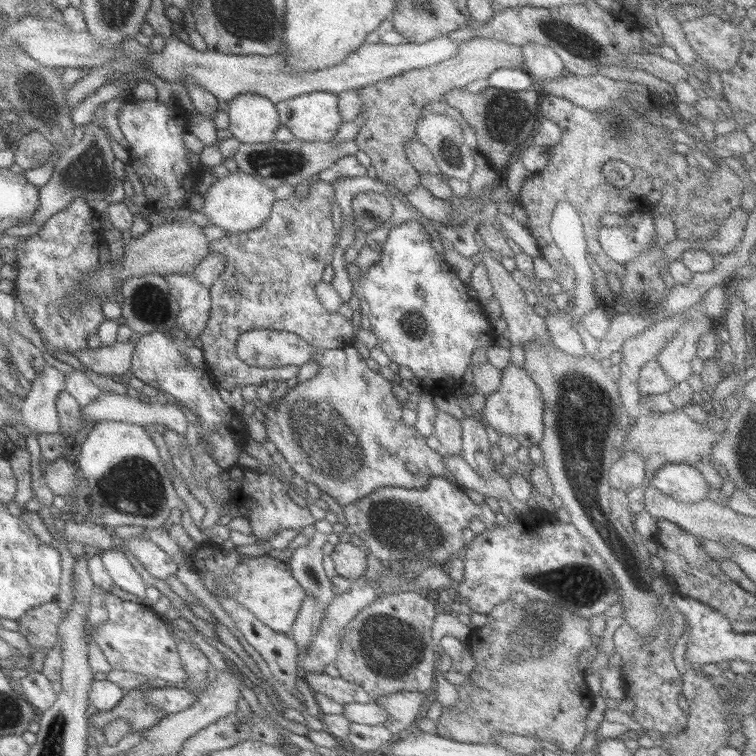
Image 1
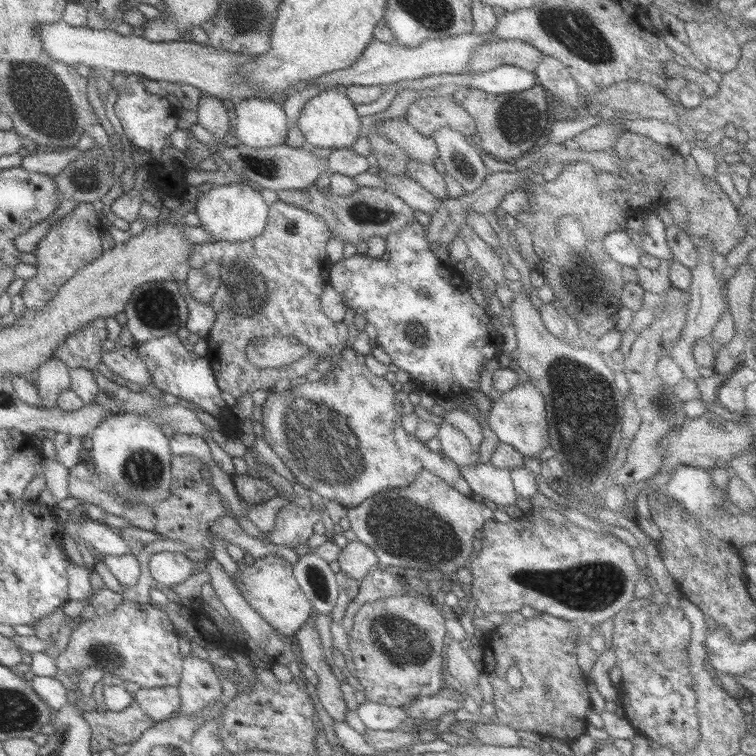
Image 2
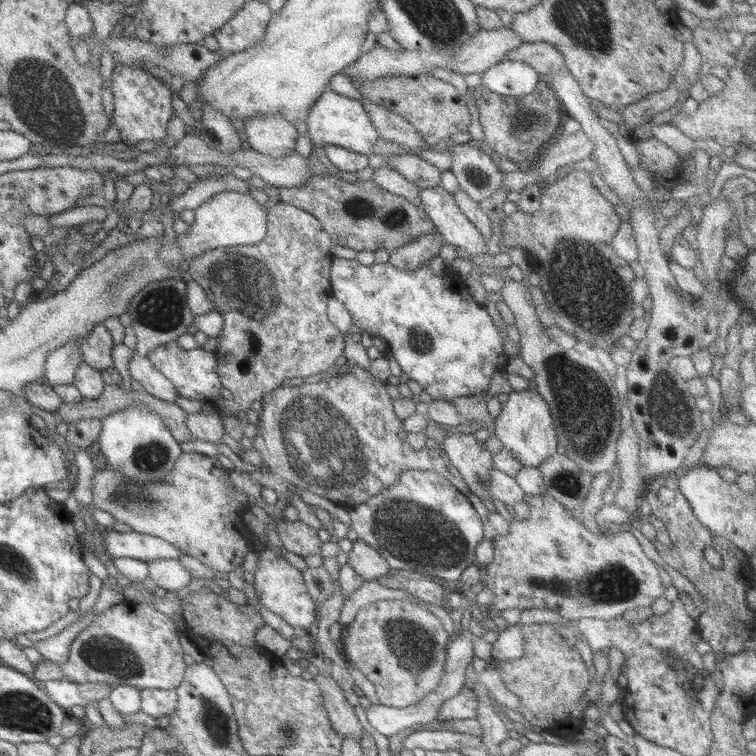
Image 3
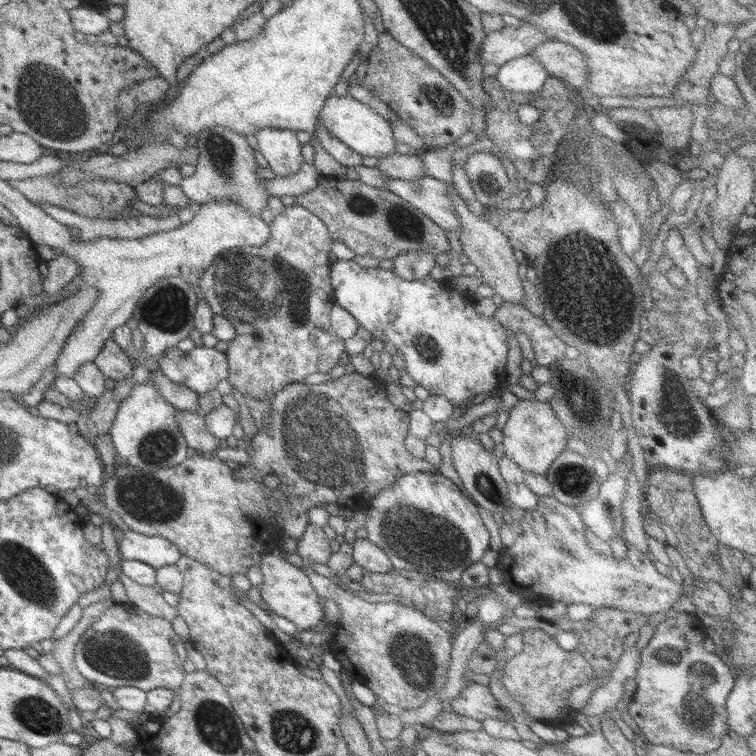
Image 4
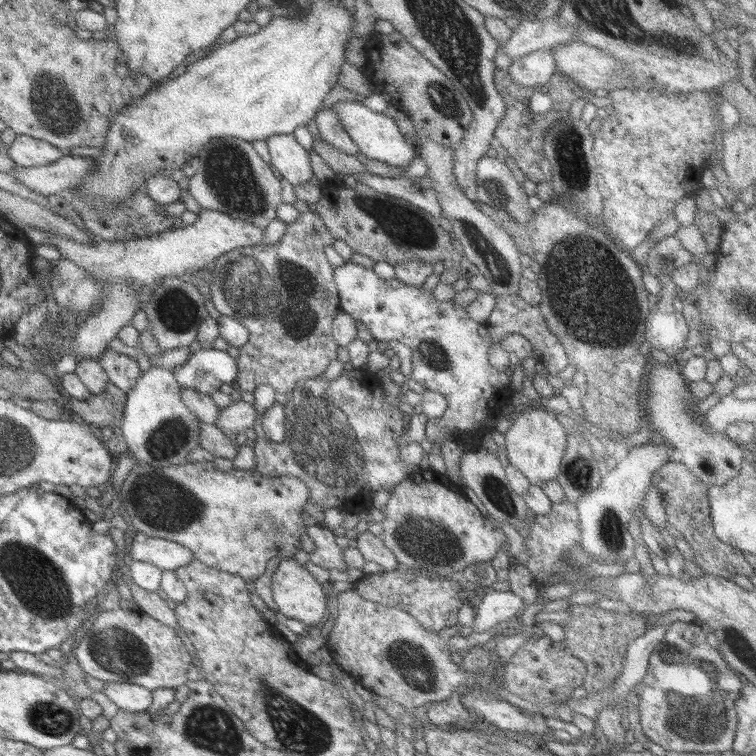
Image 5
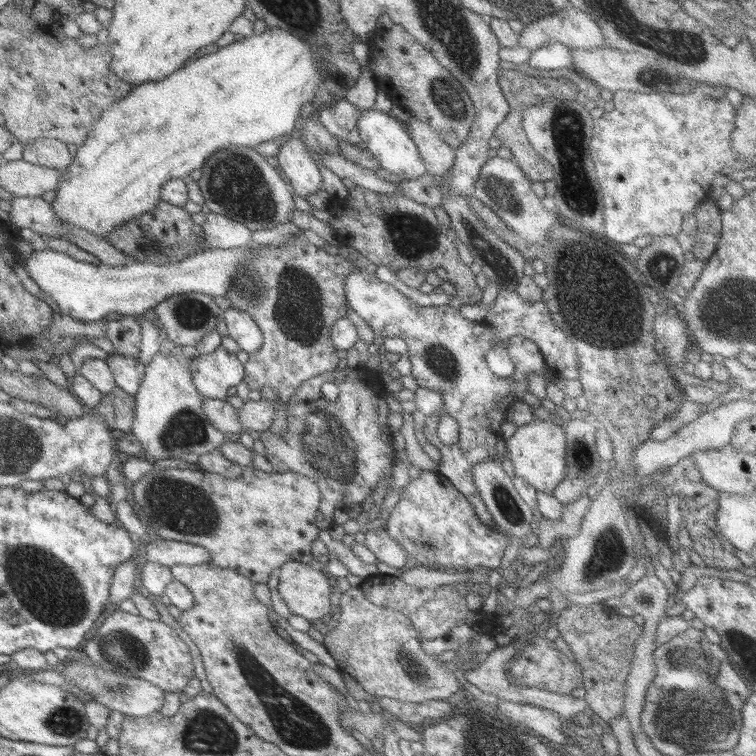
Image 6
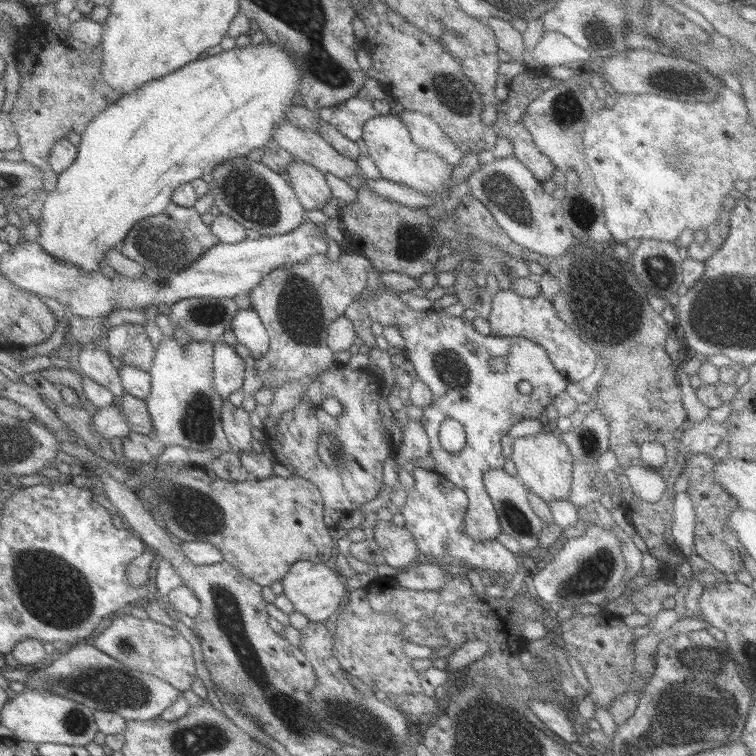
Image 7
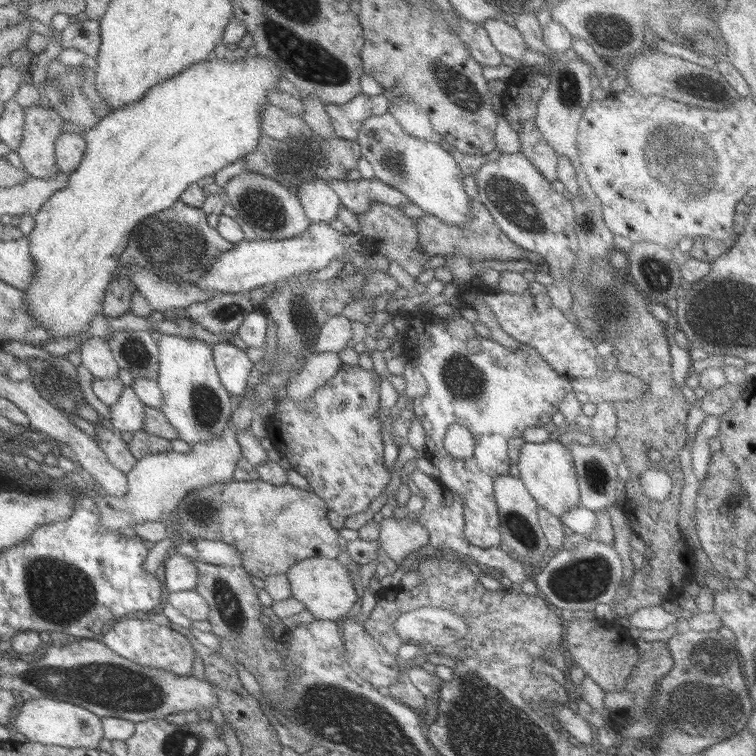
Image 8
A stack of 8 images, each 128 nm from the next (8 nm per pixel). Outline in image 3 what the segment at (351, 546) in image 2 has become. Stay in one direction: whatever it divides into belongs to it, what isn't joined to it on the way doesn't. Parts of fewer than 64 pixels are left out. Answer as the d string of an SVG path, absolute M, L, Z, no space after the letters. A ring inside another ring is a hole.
M361 541L353 542L352 550L348 553L347 564L354 568L364 581L394 576L386 560L372 546Z

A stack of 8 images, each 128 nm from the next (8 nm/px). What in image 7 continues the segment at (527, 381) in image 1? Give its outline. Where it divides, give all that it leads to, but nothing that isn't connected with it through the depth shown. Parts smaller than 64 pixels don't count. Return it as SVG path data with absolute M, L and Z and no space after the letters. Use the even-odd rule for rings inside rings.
M547 427L534 437L516 437L513 441L511 456L517 474L517 480L528 490L540 496L546 503L568 501L570 483L572 483L573 456L561 437L554 435Z

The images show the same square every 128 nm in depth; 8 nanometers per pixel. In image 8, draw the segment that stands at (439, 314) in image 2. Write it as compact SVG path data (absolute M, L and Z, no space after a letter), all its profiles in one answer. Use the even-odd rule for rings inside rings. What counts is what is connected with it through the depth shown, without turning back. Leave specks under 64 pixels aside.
M416 312L412 314L406 315L408 318L406 337L404 339L404 347L414 346L414 359L412 361L417 369L420 371L420 374L425 378L425 383L427 386L427 391L419 397L414 399L414 414L416 418L422 423L423 429L425 430L425 446L426 446L426 457L432 461L433 466L436 466L438 469L438 477L437 480L444 485L444 487L452 493L456 493L456 495L460 495L460 497L464 497L464 538L467 539L468 543L471 543L473 546L479 548L498 548L501 542L501 532L499 526L499 514L498 508L496 506L496 502L494 499L494 482L492 479L498 476L510 475L510 465L511 461L508 457L508 440L510 438L518 438L522 437L522 434L526 428L530 428L530 426L548 426L547 423L551 422L552 416L558 412L558 406L560 401L568 394L568 392L575 390L577 384L571 381L568 377L564 375L558 374L543 358L540 358L540 355L536 350L534 350L531 346L527 344L521 344L518 346L516 350L508 350L507 347L502 346L500 343L494 342L492 339L488 339L486 337L480 337L476 334L474 330L473 323L468 322L464 317L459 316L457 319L447 319L448 328L445 328L442 323L432 323L430 322L430 318L426 318L426 316L417 316ZM470 338L478 338L480 341L480 351L476 354L471 354L466 347L466 344ZM458 423L462 426L465 426L474 437L475 447L473 450L473 455L468 459L459 459L454 458L451 454L446 452L444 448L444 437L448 427L451 424Z

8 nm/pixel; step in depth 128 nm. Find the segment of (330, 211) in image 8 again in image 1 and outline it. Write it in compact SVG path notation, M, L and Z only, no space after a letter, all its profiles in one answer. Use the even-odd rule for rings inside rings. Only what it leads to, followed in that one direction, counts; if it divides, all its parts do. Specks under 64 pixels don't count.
M241 94L228 101L229 128L231 136L243 144L275 142L274 135L282 124L276 105L259 94Z

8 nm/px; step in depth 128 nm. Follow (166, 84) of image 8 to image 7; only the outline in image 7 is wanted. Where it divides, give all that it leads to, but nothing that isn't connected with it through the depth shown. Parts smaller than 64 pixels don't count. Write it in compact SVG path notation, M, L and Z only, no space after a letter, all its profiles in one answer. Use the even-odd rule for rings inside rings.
M263 42L258 46L236 47L216 56L202 57L202 59L190 62L182 69L166 74L166 77L152 82L149 81L134 90L134 92L122 95L116 102L96 114L87 124L85 130L80 134L80 146L76 150L76 160L58 175L57 185L54 190L44 195L39 219L40 236L37 243L44 252L62 262L70 262L77 268L81 268L84 273L100 272L100 264L102 264L105 254L109 250L120 246L136 222L149 216L162 214L164 209L171 203L173 192L180 185L201 178L203 174L211 173L214 168L227 160L242 158L251 153L252 150L258 150L267 145L271 141L272 132L276 130L276 126L280 126L279 122L286 119L285 112L293 102L294 93L299 92L299 87L300 71L296 69L296 63L292 61L292 55L288 53L288 48L280 47L280 44Z

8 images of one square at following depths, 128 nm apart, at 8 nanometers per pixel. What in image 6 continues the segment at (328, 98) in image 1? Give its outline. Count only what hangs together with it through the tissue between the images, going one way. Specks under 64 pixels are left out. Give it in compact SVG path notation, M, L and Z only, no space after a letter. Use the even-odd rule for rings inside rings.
M372 108L370 110L361 110L361 117L358 119L356 126L358 126L361 142L366 144L366 151L375 157L379 168L384 168L384 170L390 172L394 181L414 180L423 174L427 174L417 147L409 136L406 123L399 121L390 113Z

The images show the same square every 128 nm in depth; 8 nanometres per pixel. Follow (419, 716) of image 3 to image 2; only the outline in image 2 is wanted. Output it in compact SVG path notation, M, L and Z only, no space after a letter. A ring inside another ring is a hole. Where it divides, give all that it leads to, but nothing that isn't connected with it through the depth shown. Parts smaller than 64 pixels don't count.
M364 701L356 711L369 730L388 731L398 729L407 719L407 712L402 707L375 702Z

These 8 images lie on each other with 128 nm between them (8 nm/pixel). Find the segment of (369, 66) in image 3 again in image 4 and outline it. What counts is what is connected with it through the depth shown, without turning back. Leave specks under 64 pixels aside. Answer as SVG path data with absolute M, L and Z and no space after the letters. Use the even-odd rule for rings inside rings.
M522 21L518 27L506 26L502 30L486 34L480 47L480 64L502 67L506 62L531 54L536 47L550 41L536 26Z

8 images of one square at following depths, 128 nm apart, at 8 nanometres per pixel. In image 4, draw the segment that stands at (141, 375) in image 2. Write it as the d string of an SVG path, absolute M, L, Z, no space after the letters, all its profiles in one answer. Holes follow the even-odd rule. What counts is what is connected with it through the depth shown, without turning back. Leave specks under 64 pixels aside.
M151 371L148 381L152 381L159 393L178 410L197 412L199 394L193 390L172 382L160 371Z

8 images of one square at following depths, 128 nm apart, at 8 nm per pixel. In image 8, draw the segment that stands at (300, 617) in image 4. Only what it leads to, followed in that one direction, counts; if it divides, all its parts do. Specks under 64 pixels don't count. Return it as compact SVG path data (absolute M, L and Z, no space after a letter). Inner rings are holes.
M312 557L292 564L287 570L292 597L304 603L315 620L338 621L348 618L352 606L360 602L352 585L352 578L338 560L324 557Z

